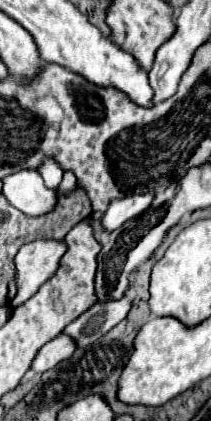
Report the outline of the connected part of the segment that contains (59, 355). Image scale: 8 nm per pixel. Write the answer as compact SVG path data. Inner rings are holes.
M59 335L55 337L53 341L49 341L47 345L41 347L41 351L37 353L33 365L31 365L31 371L35 373L45 373L49 369L53 369L55 365L59 365L61 361L69 359L75 351L75 339L69 337L69 335Z

